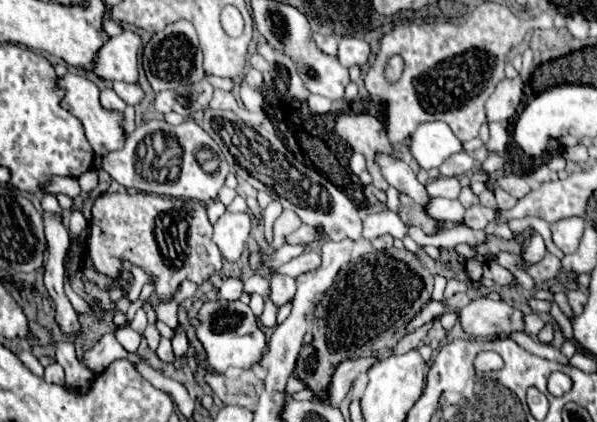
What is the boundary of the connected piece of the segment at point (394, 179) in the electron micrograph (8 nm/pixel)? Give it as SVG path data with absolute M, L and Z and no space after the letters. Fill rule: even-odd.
M379 154L375 156L375 162L379 164L379 170L383 174L383 178L393 186L397 188L399 192L411 196L417 204L425 206L429 196L425 192L425 186L417 182L417 176L415 172L409 168L409 164L405 164L399 156L395 154Z

